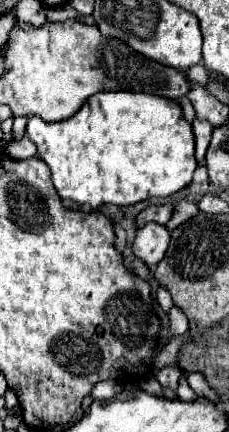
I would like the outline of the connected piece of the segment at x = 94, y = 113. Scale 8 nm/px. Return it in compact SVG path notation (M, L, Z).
M97 92L85 100L77 114L61 122L45 122L31 116L27 134L37 146L39 158L49 166L51 180L61 198L71 198L81 204L117 204L129 206L153 196L171 196L191 184L197 168L195 136L191 124L183 118L181 106L175 100L145 92Z

